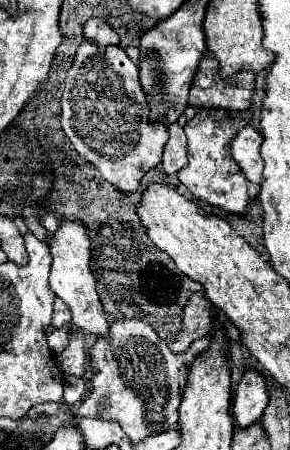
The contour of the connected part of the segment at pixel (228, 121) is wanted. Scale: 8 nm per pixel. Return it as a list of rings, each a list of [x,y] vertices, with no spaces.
[[[202,108],[198,114],[184,126],[188,136],[188,164],[178,172],[178,180],[200,200],[218,206],[228,212],[244,214],[250,196],[248,182],[234,158],[230,158],[230,138],[252,122],[252,114],[248,112],[230,112],[222,108]]]

